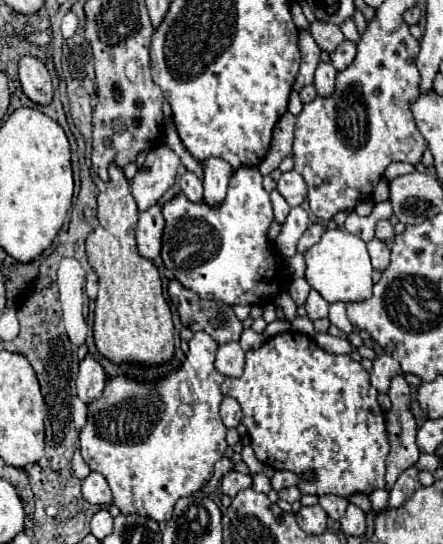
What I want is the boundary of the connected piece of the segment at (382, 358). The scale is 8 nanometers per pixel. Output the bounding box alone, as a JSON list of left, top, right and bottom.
[371,354,403,392]

